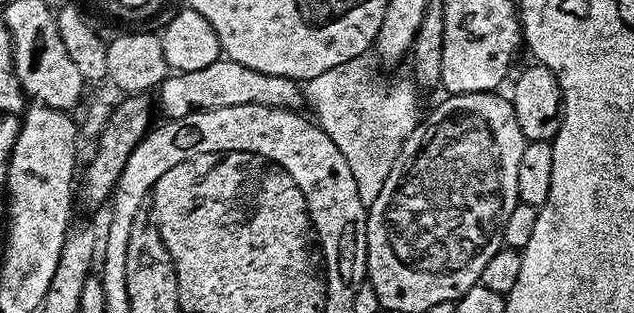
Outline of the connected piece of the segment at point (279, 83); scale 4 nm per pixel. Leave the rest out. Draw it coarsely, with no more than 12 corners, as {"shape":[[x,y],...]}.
{"shape":[[226,57],[174,72],[157,91],[165,117],[259,105],[296,110],[298,82]]}

